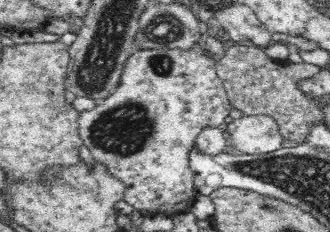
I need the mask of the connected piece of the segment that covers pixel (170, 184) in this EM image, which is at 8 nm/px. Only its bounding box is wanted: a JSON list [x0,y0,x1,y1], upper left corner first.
[78,42,232,215]

